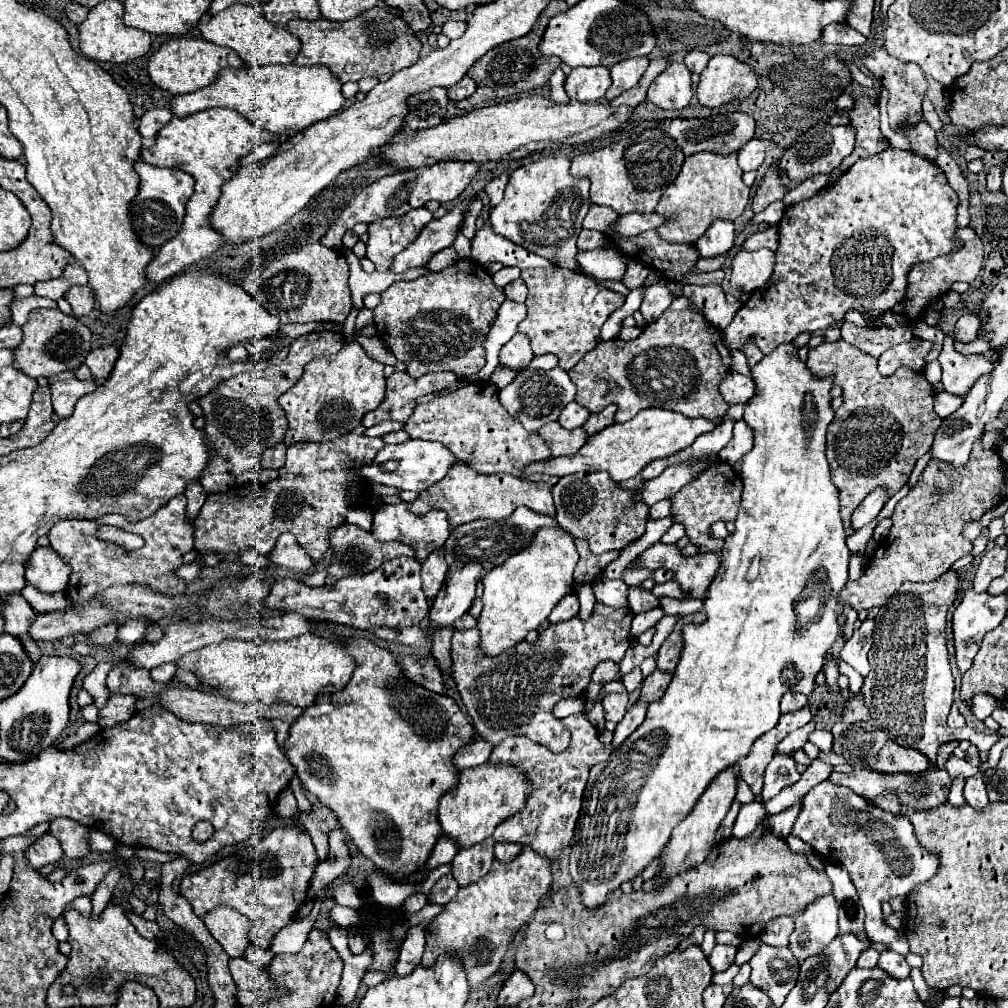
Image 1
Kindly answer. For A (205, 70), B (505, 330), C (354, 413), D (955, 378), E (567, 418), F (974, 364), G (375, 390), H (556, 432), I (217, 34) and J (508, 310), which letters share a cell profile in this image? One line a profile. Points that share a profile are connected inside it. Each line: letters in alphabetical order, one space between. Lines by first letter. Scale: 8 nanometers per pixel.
A
B J
C G
D F
E
H
I

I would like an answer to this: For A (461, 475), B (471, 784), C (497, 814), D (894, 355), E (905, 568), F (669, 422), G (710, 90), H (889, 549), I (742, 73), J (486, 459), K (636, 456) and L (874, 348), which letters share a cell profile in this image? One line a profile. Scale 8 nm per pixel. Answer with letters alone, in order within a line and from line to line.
A
B C
D
E H
F K
G I
J
L

